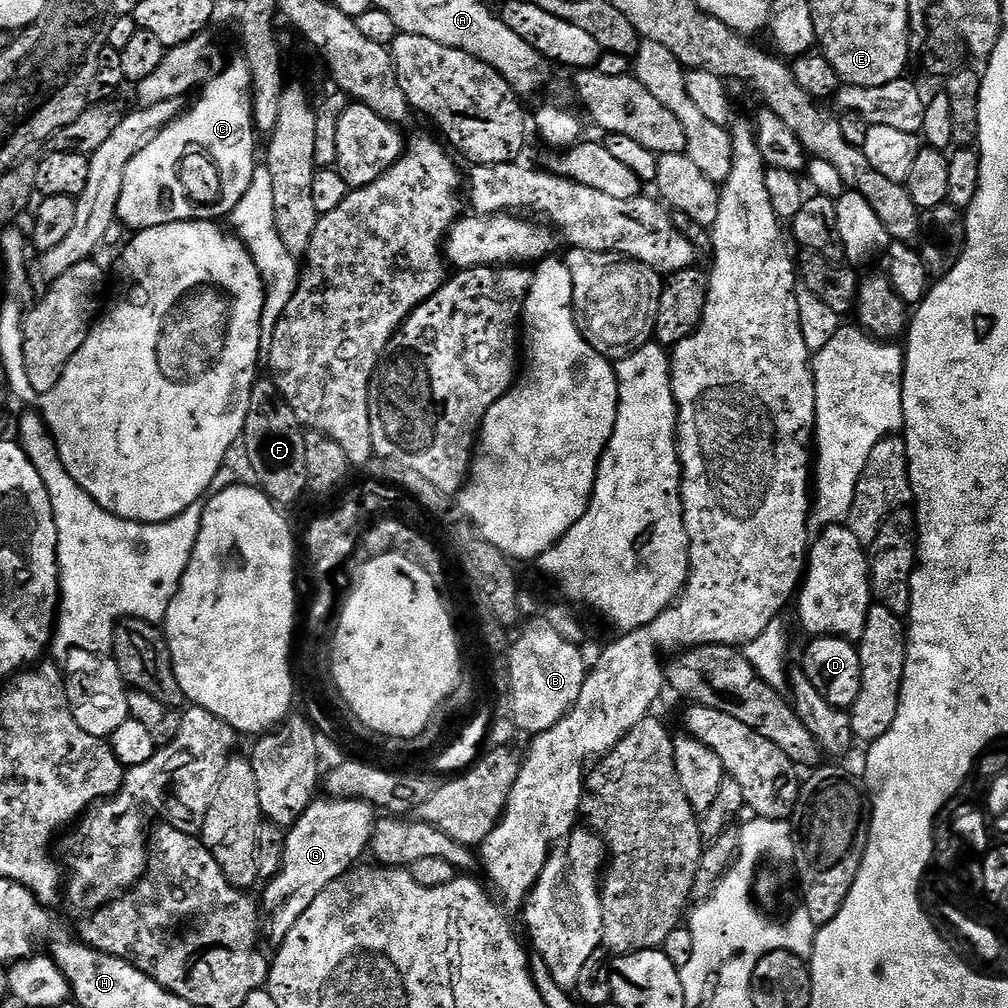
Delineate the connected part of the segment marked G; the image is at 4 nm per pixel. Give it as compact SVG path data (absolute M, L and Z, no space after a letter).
M317 798L286 832L284 865L273 880L267 881L262 899L262 932L272 946L279 944L294 930L298 918L306 914L310 902L338 878L361 863L369 851L372 831L376 828L377 809L366 800Z

